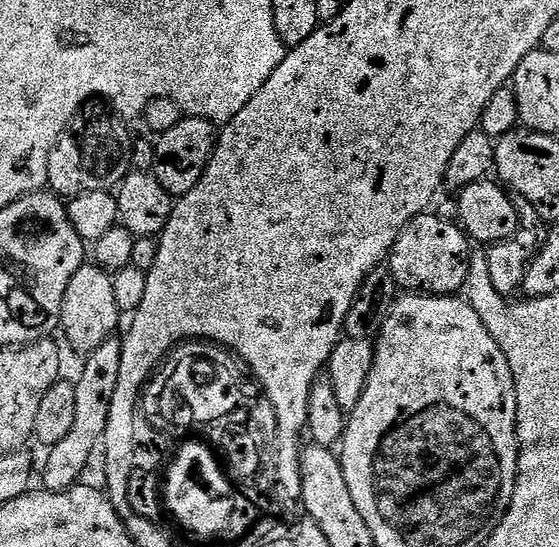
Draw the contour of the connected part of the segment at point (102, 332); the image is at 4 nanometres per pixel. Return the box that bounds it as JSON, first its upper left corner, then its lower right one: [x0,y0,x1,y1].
[60,263,122,355]

